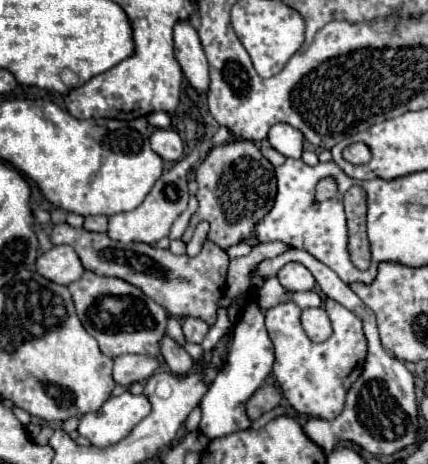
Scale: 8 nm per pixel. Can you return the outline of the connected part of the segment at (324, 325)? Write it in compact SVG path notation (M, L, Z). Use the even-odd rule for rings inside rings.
M307 308L307 310L303 310L301 324L303 324L303 330L307 332L307 336L313 342L323 342L333 332L325 308Z

